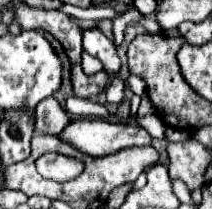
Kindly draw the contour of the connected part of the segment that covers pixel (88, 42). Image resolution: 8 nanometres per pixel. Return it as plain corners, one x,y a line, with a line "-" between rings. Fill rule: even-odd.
85,29
83,31
83,49
89,55
101,59
103,67
105,67
105,71
109,75
115,73
121,67
121,61
119,61
117,53
115,53
113,41
109,41
99,29

